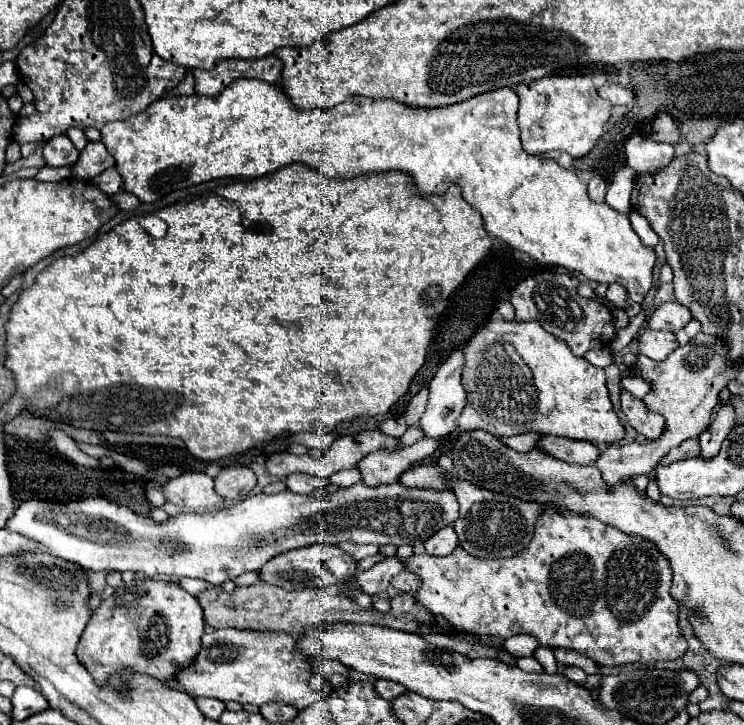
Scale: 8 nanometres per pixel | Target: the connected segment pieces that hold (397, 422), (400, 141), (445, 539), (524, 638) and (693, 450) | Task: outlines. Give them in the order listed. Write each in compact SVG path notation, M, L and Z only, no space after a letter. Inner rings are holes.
M398 417L398 419L386 419L386 421L382 421L380 423L380 431L382 433L386 433L386 435L394 435L394 437L402 437L402 433L406 431L406 421L402 419L402 417Z
M238 79L214 97L190 95L160 99L152 103L148 111L124 121L106 123L102 127L102 141L116 161L124 189L136 195L142 203L152 203L174 189L192 187L212 179L258 179L290 163L306 163L330 179L350 179L374 171L400 169L408 171L424 193L444 193L446 187L458 183L464 201L480 211L488 235L502 239L542 265L564 267L572 273L582 273L596 283L618 283L628 291L632 301L644 303L644 297L652 287L652 271L656 265L654 249L640 241L628 215L614 211L606 203L594 203L586 193L586 185L574 171L560 167L556 161L528 155L520 145L516 119L518 95L512 87L488 91L442 109L412 109L394 99L382 101L352 95L326 111L300 111L292 107L280 87L258 79Z
M442 527L442 531L436 531L430 539L424 541L424 547L428 551L428 555L450 555L450 551L454 551L454 547L458 545L458 535L452 527Z
M514 635L502 641L502 649L508 651L512 657L528 657L534 653L534 649L538 647L538 641L530 635Z
M686 439L682 445L678 445L676 449L672 449L670 453L666 453L662 457L664 465L668 463L676 463L676 461L682 461L682 459L692 459L692 457L698 457L700 453L700 445L698 445L698 439Z

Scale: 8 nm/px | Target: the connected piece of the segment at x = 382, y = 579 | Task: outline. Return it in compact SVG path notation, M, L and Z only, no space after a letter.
M386 557L384 561L376 563L372 569L356 575L354 583L360 593L364 591L366 595L378 595L390 585L390 579L400 571L404 571L404 563L398 557Z

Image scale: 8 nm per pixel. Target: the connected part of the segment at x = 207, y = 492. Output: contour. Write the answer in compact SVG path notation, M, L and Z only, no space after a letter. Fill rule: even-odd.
M182 473L164 485L164 493L170 503L186 507L190 511L204 509L220 509L224 507L224 499L214 491L214 479L206 473Z

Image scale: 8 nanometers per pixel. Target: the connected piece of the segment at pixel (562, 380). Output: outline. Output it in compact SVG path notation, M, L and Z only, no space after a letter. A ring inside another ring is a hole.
M490 321L486 323L464 347L466 363L462 383L468 391L468 403L458 419L460 431L482 429L496 437L516 435L516 433L550 433L570 439L590 441L598 447L618 443L624 439L624 425L620 423L606 389L604 369L590 365L584 357L570 353L568 345L546 333L536 321Z

